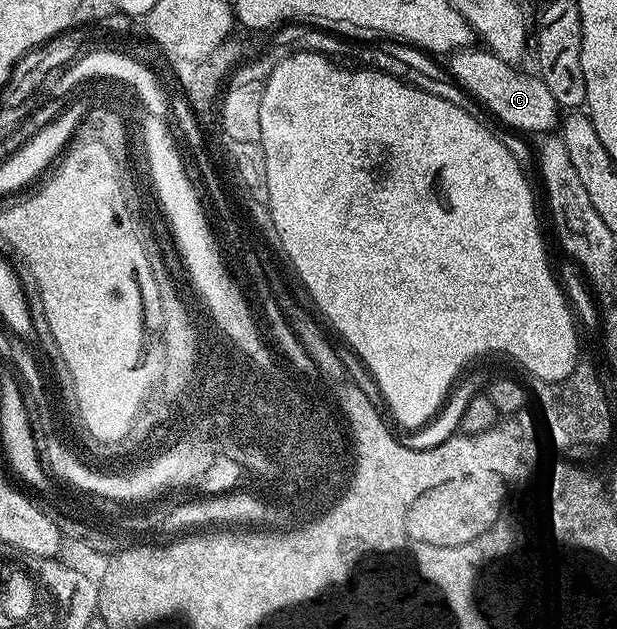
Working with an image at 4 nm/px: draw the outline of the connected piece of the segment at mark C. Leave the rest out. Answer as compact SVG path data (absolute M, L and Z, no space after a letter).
M470 46L454 51L448 60L450 72L448 75L464 88L474 101L481 103L482 100L505 123L506 129L516 130L521 134L526 134L525 132L549 134L558 127L563 116L562 109L557 107L555 98L551 98L551 90L547 90L540 75L528 76L525 72L517 72L521 70L503 62L495 53L481 46Z

